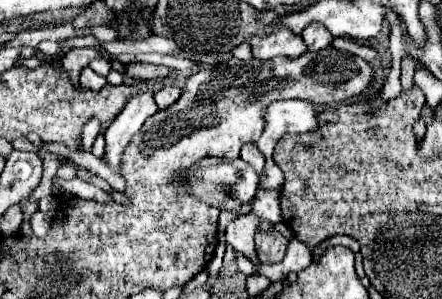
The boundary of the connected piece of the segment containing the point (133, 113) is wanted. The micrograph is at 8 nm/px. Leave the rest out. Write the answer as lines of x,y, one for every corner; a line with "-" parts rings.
140,92
138,96
130,98
130,102
124,106
124,110
118,114
118,118
112,120
112,124
106,128
106,148
104,148
104,162
112,172
120,170
122,154
126,146
130,144
132,136
142,128
142,124
156,112
156,102
152,98
152,92

